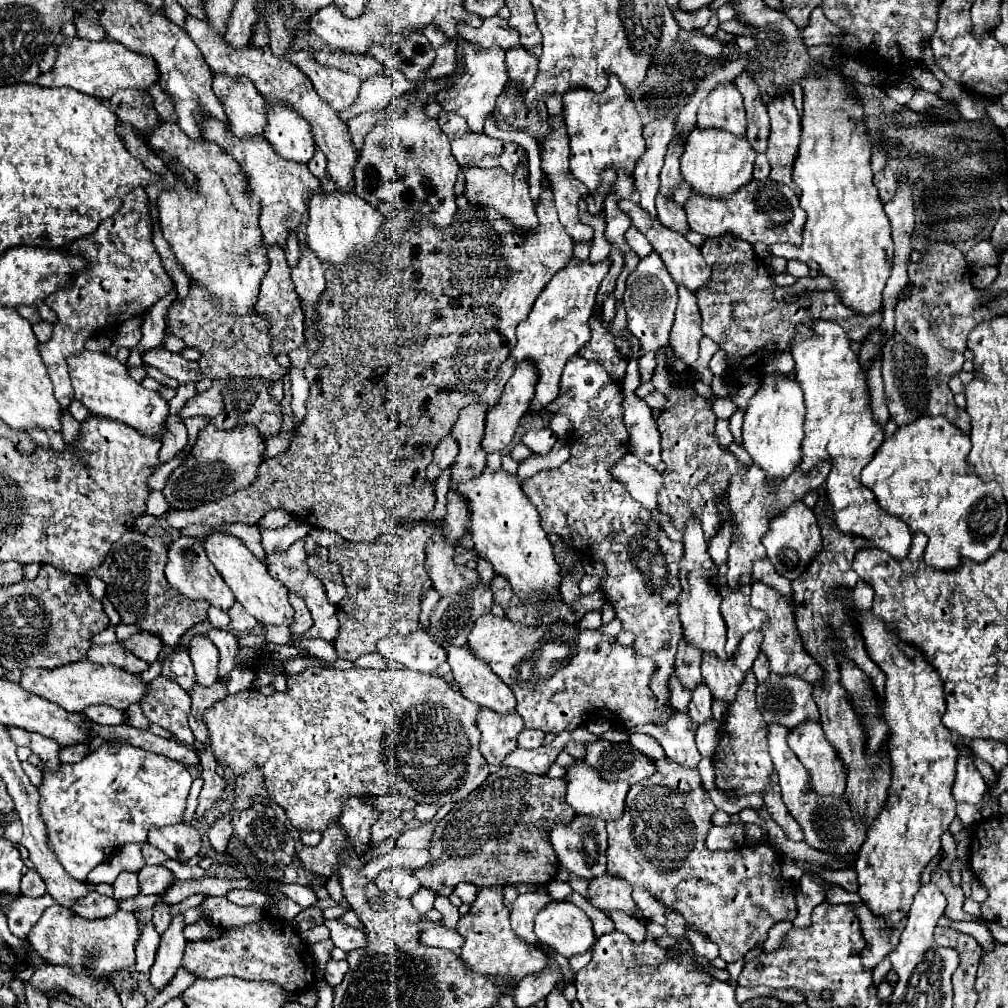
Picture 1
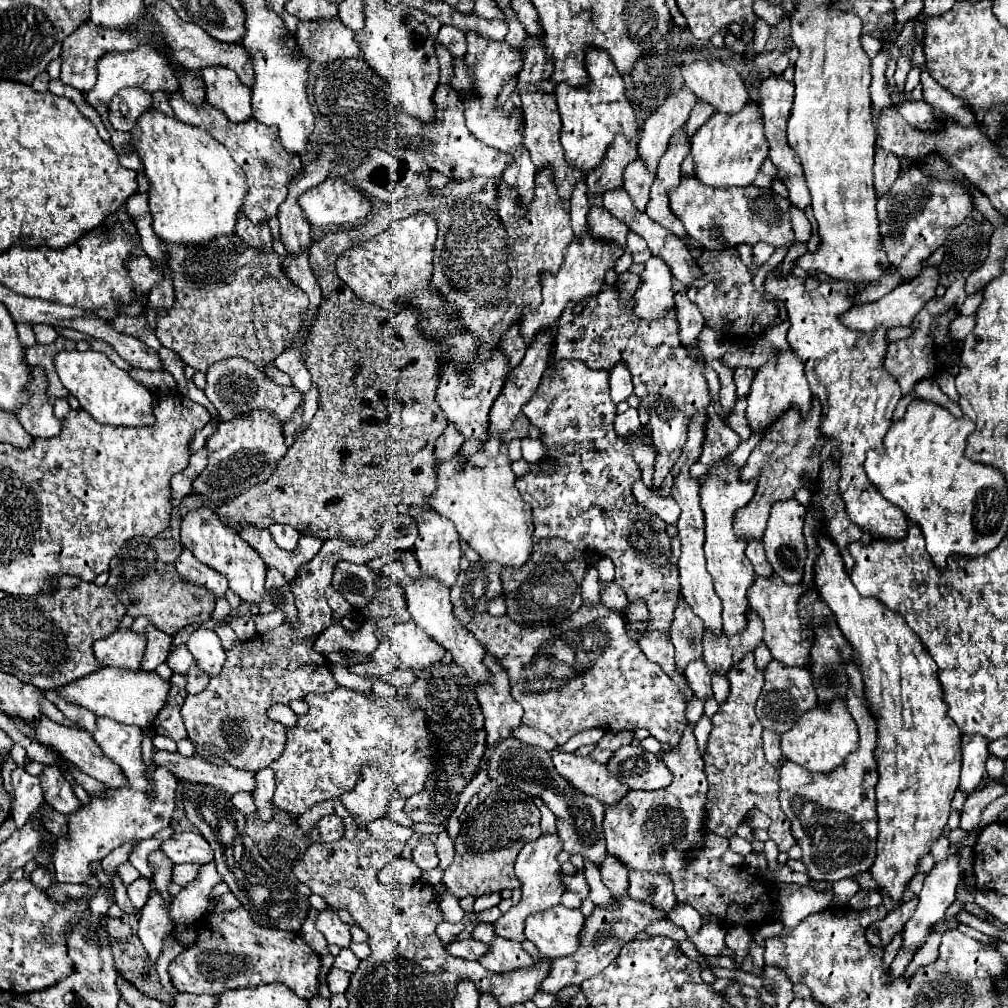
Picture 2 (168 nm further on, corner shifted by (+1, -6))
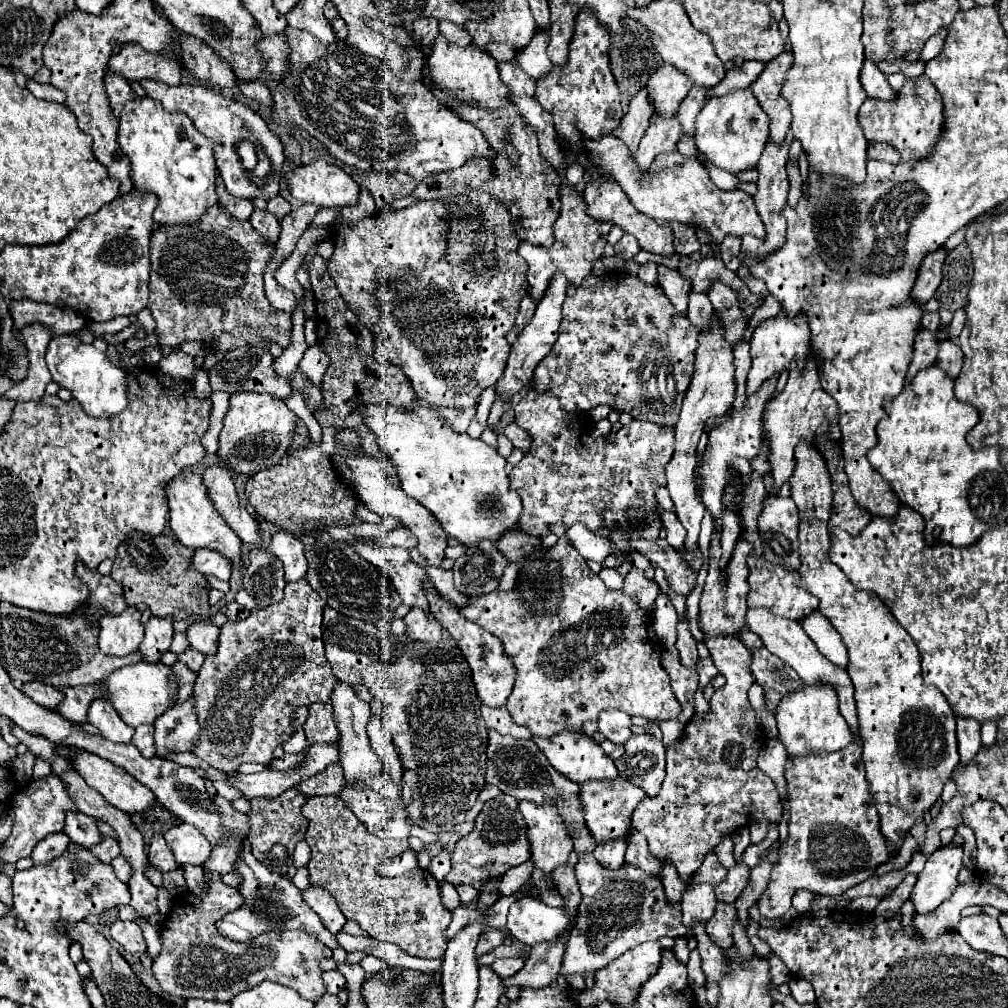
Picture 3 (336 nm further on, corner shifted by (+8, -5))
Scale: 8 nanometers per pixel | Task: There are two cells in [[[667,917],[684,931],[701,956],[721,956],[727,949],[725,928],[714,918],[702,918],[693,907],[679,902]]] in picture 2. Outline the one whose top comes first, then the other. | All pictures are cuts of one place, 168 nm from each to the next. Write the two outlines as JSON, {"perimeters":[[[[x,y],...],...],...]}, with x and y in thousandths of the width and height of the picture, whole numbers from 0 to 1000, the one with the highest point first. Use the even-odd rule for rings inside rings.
{"perimeters":[[[[672,895],[669,904],[663,907],[663,912],[675,920],[683,931],[688,931],[696,923],[696,908],[686,899]]],[[[696,911],[696,923],[692,928],[688,928],[688,931],[685,931],[685,934],[691,939],[695,948],[715,948],[721,941],[719,925],[718,919],[708,911]]]]}

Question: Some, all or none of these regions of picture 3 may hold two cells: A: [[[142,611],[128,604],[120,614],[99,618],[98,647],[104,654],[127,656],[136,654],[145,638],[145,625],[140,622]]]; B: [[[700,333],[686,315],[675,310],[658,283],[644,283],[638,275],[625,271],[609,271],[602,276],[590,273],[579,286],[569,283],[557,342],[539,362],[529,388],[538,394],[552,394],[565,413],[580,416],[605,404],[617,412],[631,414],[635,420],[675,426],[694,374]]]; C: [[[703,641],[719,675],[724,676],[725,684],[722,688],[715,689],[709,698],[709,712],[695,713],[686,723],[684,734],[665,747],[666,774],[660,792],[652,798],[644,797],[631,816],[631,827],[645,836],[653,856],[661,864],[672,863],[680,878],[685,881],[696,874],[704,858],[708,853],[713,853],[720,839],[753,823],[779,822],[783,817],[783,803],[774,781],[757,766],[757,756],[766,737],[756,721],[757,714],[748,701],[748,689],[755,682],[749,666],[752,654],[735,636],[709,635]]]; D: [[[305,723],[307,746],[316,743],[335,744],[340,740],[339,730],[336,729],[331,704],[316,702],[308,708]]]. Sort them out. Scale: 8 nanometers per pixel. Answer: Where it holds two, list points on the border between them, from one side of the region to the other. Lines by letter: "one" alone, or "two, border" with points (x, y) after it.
A: one
B: one
C: one
D: one

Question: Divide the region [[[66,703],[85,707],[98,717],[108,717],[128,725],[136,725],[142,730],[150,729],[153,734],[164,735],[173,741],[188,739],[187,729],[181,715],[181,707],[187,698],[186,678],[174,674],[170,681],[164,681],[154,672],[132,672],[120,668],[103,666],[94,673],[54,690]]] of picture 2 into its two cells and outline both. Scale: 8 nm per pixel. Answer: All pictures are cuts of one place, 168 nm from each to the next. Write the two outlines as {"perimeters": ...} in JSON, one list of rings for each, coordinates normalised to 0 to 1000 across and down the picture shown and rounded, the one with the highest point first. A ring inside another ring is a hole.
{"perimeters":[[[[102,661],[81,674],[56,682],[54,686],[63,696],[84,701],[97,711],[107,711],[112,715],[135,719],[141,724],[146,724],[158,705],[161,704],[168,684],[168,676],[163,676],[153,667],[145,667],[143,664],[131,667]]],[[[173,669],[168,676],[169,684],[165,695],[150,717],[149,724],[152,728],[163,729],[172,735],[187,733],[186,723],[180,709],[180,701],[186,692],[185,673]]]]}

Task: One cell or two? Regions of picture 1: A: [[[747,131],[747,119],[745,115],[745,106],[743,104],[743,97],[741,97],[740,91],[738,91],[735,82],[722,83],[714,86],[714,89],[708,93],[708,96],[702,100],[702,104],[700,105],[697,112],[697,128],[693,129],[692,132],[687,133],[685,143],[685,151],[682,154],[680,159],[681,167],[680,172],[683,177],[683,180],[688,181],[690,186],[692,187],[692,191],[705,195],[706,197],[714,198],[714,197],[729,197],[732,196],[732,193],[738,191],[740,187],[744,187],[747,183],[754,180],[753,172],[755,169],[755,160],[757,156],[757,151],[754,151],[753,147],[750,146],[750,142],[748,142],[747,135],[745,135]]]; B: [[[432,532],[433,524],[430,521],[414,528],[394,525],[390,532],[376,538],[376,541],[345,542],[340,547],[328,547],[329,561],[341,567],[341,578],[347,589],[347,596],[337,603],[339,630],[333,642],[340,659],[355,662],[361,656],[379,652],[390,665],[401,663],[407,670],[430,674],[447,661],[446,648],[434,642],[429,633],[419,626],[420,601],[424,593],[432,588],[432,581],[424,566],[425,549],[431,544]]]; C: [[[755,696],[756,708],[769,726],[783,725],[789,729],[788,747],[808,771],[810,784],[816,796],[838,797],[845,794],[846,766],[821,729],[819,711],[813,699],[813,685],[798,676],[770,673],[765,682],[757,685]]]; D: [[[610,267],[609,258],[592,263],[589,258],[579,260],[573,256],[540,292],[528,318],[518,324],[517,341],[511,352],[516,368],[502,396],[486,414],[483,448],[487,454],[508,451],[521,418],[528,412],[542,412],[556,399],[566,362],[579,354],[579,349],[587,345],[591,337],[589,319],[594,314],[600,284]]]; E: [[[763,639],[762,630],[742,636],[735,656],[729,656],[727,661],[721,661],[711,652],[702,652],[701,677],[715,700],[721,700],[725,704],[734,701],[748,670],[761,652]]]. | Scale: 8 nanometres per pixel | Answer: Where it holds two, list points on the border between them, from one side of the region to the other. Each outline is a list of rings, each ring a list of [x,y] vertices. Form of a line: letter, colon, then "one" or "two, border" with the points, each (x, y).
A: two, border (697, 128), (724, 128), (737, 135), (744, 134)
B: two, border (419, 626), (417, 629), (402, 636), (395, 634), (385, 636), (376, 645), (377, 651)
C: two, border (818, 721), (805, 719), (789, 730)
D: two, border (516, 363), (527, 359), (536, 370), (535, 388), (528, 404), (530, 411)
E: one

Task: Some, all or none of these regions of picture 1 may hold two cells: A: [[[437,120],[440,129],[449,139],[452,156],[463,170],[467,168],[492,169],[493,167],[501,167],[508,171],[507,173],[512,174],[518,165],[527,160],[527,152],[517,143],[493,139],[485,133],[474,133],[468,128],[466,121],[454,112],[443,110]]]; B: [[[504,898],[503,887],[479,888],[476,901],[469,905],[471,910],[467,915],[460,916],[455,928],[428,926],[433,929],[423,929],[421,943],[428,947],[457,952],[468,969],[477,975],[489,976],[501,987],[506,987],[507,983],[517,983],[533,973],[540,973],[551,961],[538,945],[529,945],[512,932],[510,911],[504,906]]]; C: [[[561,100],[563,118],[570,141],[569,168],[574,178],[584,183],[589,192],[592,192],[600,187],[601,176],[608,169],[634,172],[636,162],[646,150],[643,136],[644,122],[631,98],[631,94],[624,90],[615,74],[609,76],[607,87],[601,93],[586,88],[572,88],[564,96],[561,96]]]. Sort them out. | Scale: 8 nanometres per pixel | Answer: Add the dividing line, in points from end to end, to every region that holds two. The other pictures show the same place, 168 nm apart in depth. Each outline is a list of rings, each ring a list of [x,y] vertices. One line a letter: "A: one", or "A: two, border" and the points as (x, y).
A: one
B: two, border (455, 928), (462, 938), (458, 952)
C: one

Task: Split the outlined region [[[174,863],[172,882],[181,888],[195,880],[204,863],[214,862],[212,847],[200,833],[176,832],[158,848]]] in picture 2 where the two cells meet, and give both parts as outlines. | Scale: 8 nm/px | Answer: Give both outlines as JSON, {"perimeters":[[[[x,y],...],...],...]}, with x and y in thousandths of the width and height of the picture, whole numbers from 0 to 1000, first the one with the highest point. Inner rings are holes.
{"perimeters":[[[[186,824],[175,825],[167,830],[157,841],[173,857],[212,855],[210,840],[198,826]]],[[[195,856],[173,857],[171,875],[182,881],[187,876],[189,876],[189,873],[193,873],[198,862],[199,857]]]]}

